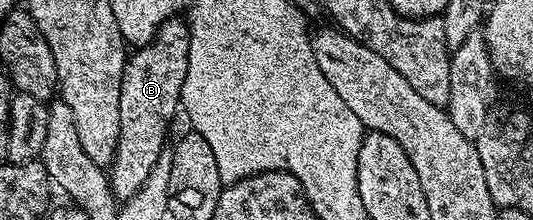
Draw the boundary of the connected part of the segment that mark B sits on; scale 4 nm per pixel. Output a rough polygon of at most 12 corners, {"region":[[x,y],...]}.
{"region":[[180,16],[128,54],[109,186],[134,196],[166,149],[189,66]]}

